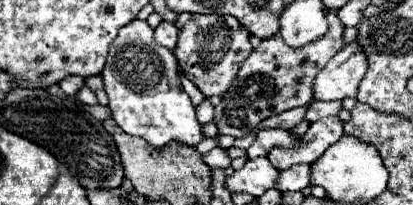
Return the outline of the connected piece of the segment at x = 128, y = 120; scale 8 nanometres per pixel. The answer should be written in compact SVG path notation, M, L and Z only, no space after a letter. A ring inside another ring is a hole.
M134 19L118 33L102 71L114 121L126 133L144 137L154 149L162 149L172 139L186 141L188 145L198 145L202 141L202 125L196 119L196 107L184 93L176 71L178 61L174 51L160 47L154 41L152 27L140 19Z

